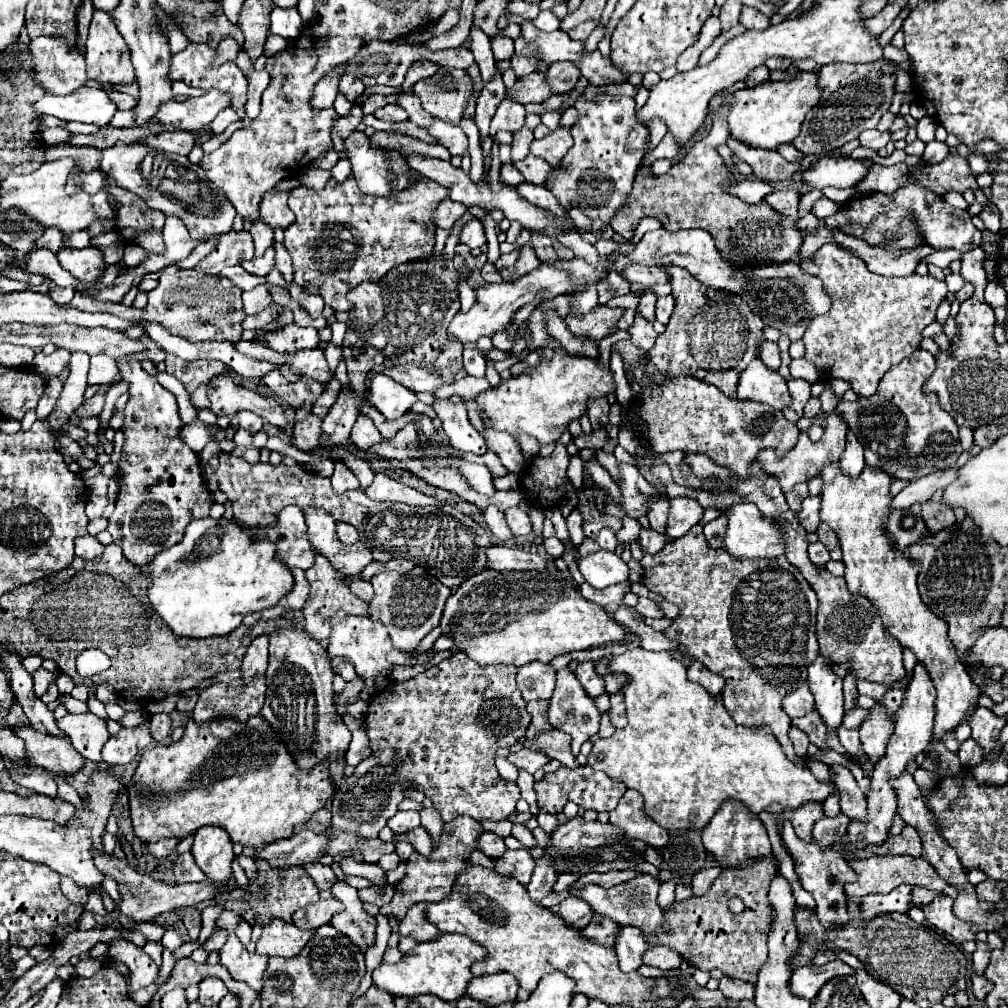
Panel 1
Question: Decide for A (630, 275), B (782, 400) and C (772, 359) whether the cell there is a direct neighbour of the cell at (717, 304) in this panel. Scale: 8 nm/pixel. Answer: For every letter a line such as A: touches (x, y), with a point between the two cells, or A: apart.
A: touches (666, 271)
B: touches (740, 372)
C: touches (758, 346)

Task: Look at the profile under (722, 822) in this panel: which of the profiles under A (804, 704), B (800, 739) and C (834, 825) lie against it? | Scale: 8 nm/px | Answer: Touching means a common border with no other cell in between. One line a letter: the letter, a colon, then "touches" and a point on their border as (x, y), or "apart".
A: apart
B: apart
C: apart

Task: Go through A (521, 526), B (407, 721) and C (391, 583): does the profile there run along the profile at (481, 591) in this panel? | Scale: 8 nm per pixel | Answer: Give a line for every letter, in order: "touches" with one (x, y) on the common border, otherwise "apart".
A: apart
B: touches (485, 665)
C: touches (443, 608)

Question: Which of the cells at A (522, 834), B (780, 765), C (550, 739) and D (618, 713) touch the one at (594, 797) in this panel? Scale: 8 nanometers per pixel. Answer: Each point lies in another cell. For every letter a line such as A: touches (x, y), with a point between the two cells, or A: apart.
A: apart
B: touches (608, 776)
C: touches (570, 767)
D: apart

